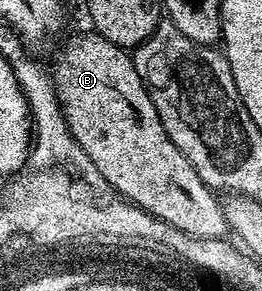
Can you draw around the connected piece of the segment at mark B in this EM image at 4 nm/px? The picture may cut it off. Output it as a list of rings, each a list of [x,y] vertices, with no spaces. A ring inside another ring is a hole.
[[[87,32],[65,43],[64,54],[57,59],[56,66],[51,66],[50,76],[72,138],[79,143],[82,151],[86,151],[90,163],[94,163],[100,172],[101,182],[117,189],[123,200],[137,205],[151,217],[157,217],[178,231],[189,233],[192,237],[223,238],[229,227],[221,198],[205,185],[198,171],[190,167],[190,159],[186,159],[186,155],[174,147],[170,135],[166,135],[162,119],[158,119],[158,111],[134,67],[131,52],[119,49],[95,32]]]

